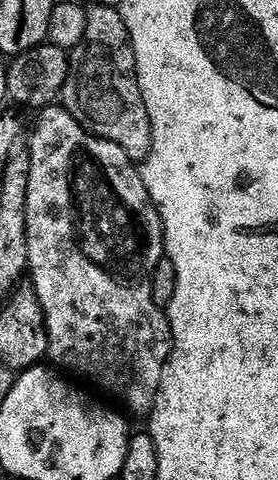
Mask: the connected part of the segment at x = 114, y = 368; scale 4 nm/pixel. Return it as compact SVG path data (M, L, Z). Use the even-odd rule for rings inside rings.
M61 105L43 107L37 112L38 120L34 123L34 136L30 139L28 154L30 157L30 176L28 177L28 272L29 282L32 284L36 297L42 306L46 318L46 332L48 333L48 359L55 368L63 372L71 371L90 383L95 383L102 391L115 395L122 403L130 406L129 414L149 416L154 410L154 402L160 393L160 381L164 377L166 362L170 360L172 340L170 337L170 320L167 312L157 307L152 297L152 281L156 265L164 257L164 233L162 219L158 210L154 208L152 197L148 197L148 189L144 189L142 172L139 164L130 160L128 153L120 149L107 139L96 137L72 113L68 113Z

